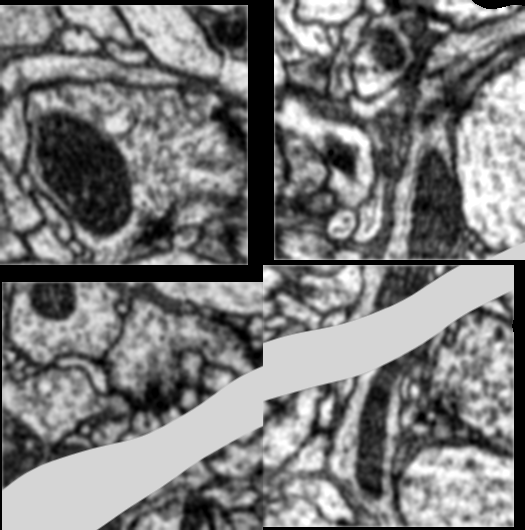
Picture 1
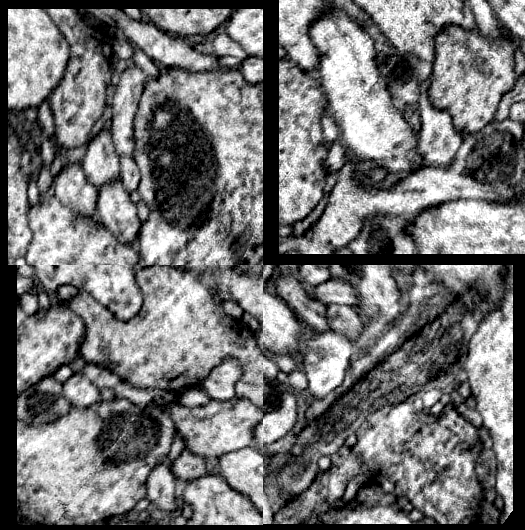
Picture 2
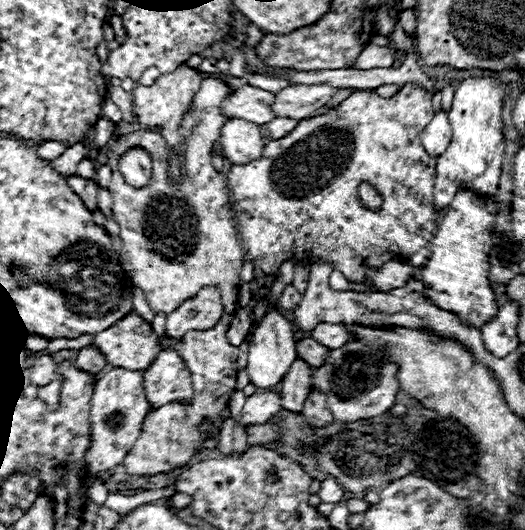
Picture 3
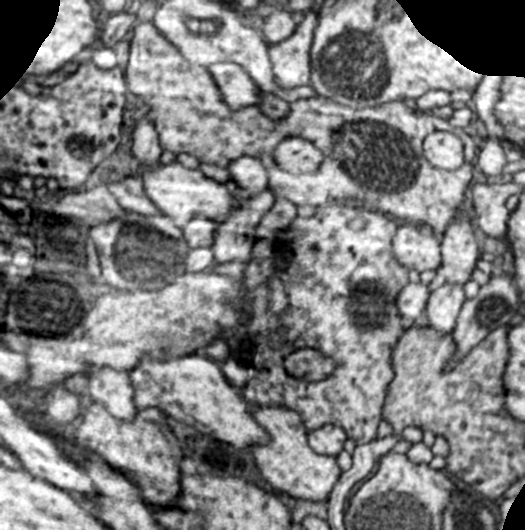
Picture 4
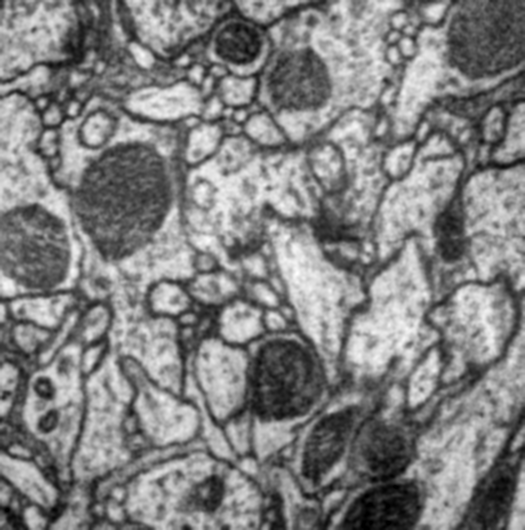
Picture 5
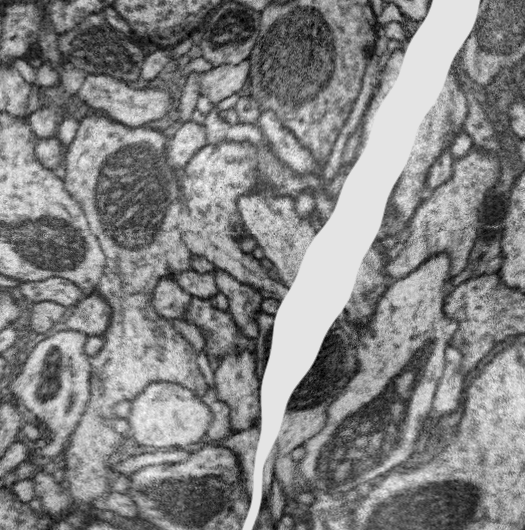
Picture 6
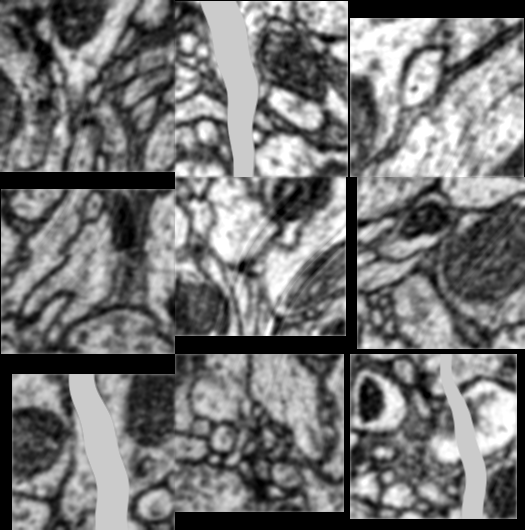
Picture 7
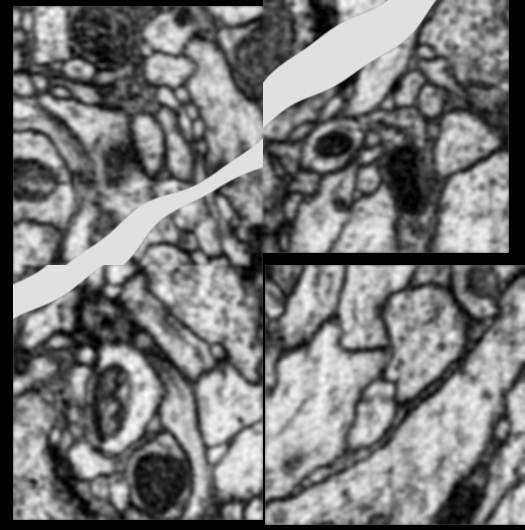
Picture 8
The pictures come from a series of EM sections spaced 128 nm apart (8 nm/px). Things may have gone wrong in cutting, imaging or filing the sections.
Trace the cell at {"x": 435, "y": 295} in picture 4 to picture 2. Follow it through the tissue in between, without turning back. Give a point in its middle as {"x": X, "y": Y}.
{"x": 130, "y": 91}

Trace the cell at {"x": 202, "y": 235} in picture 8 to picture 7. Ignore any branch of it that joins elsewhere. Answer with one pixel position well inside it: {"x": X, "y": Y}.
{"x": 224, "y": 439}

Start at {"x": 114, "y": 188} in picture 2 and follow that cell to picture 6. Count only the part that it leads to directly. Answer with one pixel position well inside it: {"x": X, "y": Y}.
{"x": 191, "y": 138}

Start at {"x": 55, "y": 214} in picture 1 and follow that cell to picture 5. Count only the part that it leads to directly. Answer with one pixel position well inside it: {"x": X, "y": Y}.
{"x": 259, "y": 128}

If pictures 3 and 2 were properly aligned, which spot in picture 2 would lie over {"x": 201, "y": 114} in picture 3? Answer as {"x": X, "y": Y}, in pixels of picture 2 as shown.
{"x": 81, "y": 243}

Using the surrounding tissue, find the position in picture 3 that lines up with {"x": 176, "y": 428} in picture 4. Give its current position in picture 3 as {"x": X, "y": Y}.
{"x": 495, "y": 288}

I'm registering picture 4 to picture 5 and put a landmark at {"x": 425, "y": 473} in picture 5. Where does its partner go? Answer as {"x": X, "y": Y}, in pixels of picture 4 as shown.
{"x": 10, "y": 346}

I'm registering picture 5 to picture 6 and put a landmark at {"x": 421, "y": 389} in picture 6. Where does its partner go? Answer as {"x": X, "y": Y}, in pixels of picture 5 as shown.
{"x": 382, "y": 404}

